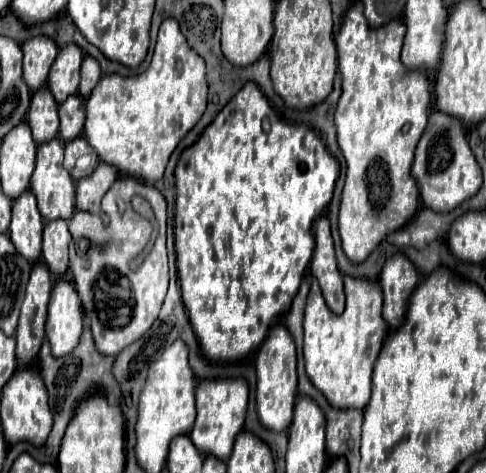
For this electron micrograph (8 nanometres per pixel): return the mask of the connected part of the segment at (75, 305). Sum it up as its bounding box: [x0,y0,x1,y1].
[45,277,83,357]

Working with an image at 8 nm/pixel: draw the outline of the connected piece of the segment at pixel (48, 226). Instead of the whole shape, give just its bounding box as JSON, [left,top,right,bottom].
[41,219,69,277]

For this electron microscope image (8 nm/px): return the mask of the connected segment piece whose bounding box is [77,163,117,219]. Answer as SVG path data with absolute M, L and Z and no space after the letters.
M99 163L97 171L93 171L89 179L81 179L81 183L77 183L77 209L101 215L105 219L105 213L101 211L101 199L115 179L117 171L113 171L113 167L105 167L105 163Z

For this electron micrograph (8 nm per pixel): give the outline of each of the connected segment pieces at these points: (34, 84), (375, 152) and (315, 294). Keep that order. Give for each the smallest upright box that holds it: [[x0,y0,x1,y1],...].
[[21,37,57,93],[335,1,433,263],[303,275,389,409]]

